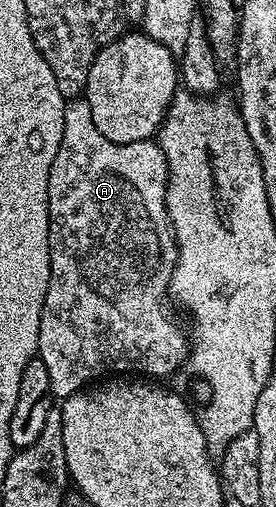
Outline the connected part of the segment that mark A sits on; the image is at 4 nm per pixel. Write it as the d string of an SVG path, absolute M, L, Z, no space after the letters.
M85 99L67 100L64 107L64 135L60 139L60 151L52 159L52 171L48 175L48 215L50 216L50 278L48 291L44 295L44 307L40 315L40 335L38 336L37 360L48 367L50 392L55 398L71 397L76 390L105 378L107 375L141 375L146 379L166 379L169 373L183 368L188 357L188 333L178 326L174 313L170 310L170 271L178 258L178 244L174 241L174 227L166 210L166 156L162 154L157 140L140 143L112 143L96 131L92 123L92 107Z

